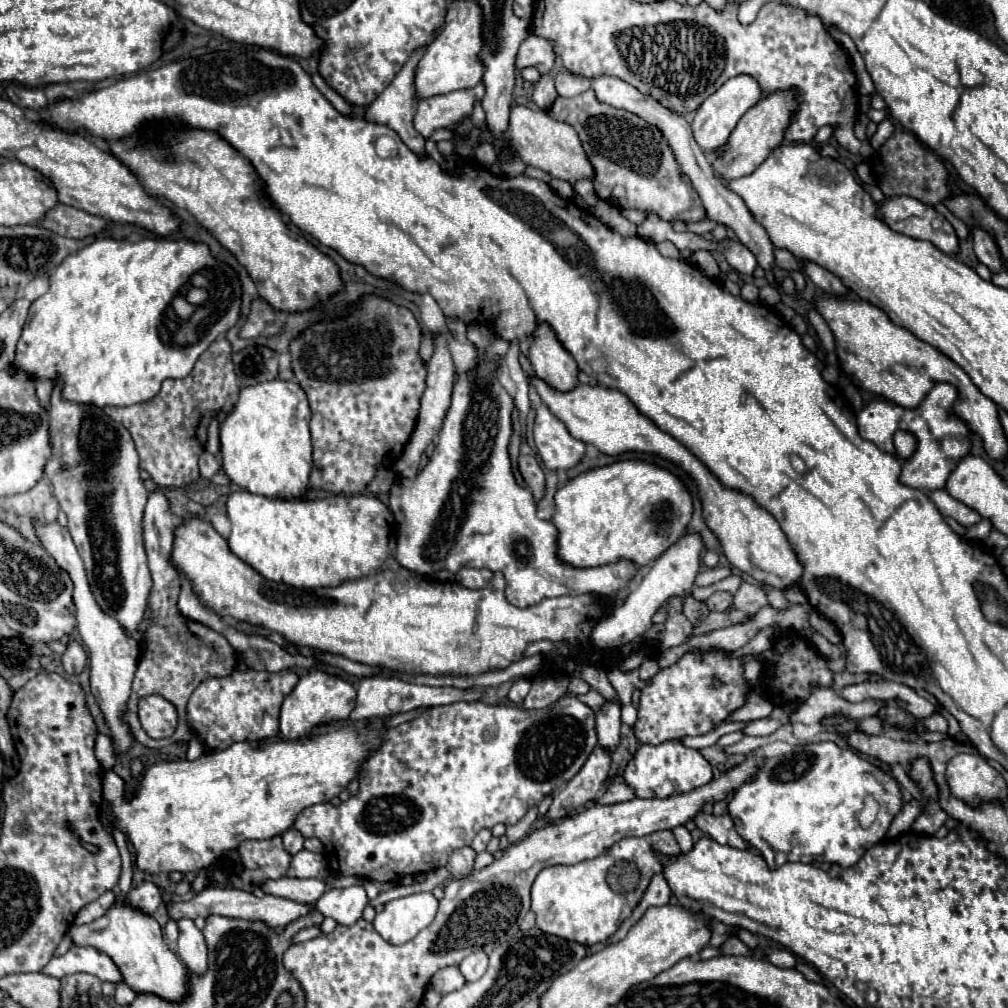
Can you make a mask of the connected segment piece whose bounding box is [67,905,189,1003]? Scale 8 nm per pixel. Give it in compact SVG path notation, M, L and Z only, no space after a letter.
M113 905L103 917L87 925L75 925L67 935L71 937L73 945L91 945L107 953L119 967L123 981L135 993L151 993L167 999L169 1003L181 1003L189 995L189 977L185 965L181 963L177 953L163 941L159 923L145 913L139 913L127 905Z

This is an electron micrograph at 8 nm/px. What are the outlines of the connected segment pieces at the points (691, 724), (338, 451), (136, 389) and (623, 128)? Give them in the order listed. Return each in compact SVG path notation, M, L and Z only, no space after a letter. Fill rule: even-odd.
M723 651L687 653L675 665L661 669L651 685L641 691L639 719L635 723L635 737L639 743L661 745L685 735L705 735L715 729L725 717L745 703L747 685L743 681L743 665L739 659L727 659ZM719 677L721 687L711 687L711 679Z
M375 295L361 297L361 301L351 307L351 313L345 319L317 323L291 341L293 373L307 393L313 413L313 473L309 483L313 491L343 495L363 493L367 483L373 479L377 465L391 467L393 461L399 459L415 427L419 399L425 387L427 369L419 359L419 343L421 329L413 313Z
M97 239L89 247L81 249L73 257L65 257L65 261L55 269L55 273L49 277L49 291L35 299L31 303L31 311L27 317L27 323L23 327L23 335L17 343L17 353L15 353L15 365L29 373L33 379L47 379L47 381L61 381L61 397L71 403L79 405L95 405L95 407L127 407L135 403L143 403L153 399L161 383L165 379L173 377L187 377L199 359L199 355L205 349L189 349L187 343L177 339L177 329L179 325L173 319L167 319L169 303L175 297L175 293L185 285L199 269L203 269L203 263L213 263L213 257L207 249L207 245L201 243L191 243L191 241L171 241L171 239L143 239L139 243L129 243L129 241L113 241L113 239Z
M593 89L575 97L557 97L547 113L555 121L569 123L577 131L583 149L595 167L593 185L603 201L619 209L653 211L659 219L669 223L695 223L707 219L697 191L691 187L687 175L679 171L671 147L657 127L651 127L629 111L601 103Z

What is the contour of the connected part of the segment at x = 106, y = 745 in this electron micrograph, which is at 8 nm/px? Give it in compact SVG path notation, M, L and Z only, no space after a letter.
M97 735L97 745L95 745L95 755L99 759L99 763L103 765L105 771L111 771L115 765L115 751L113 751L113 743L107 735Z

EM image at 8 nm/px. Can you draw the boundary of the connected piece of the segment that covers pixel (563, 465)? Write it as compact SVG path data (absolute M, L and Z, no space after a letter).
M525 371L529 379L529 399L537 411L535 427L533 427L533 439L537 445L537 451L541 455L543 465L549 471L567 471L581 463L585 457L585 443L575 439L565 423L557 419L547 405L541 401L535 385L533 385L533 371Z

